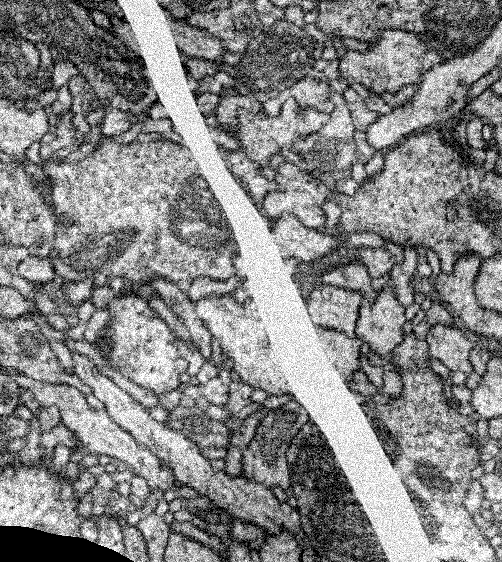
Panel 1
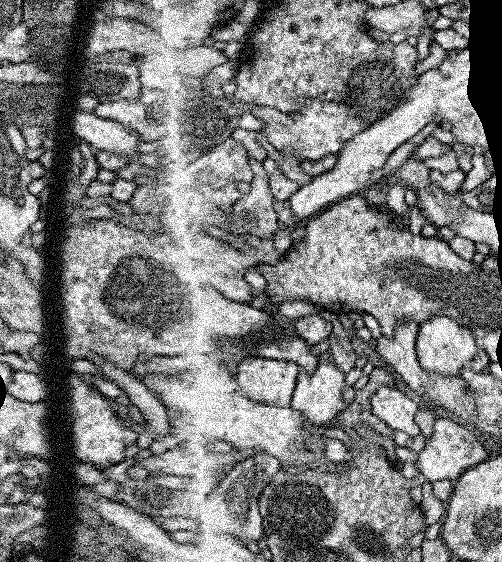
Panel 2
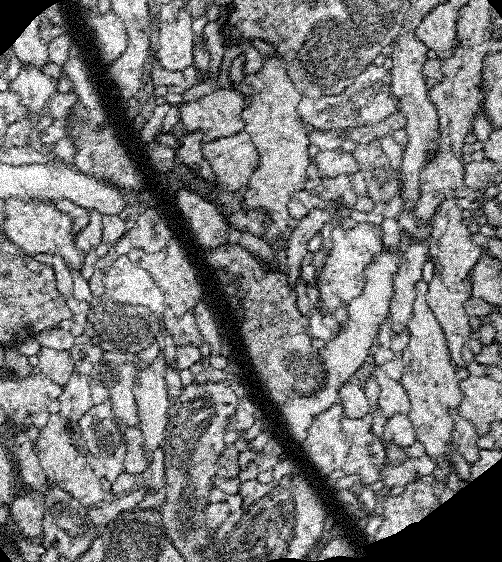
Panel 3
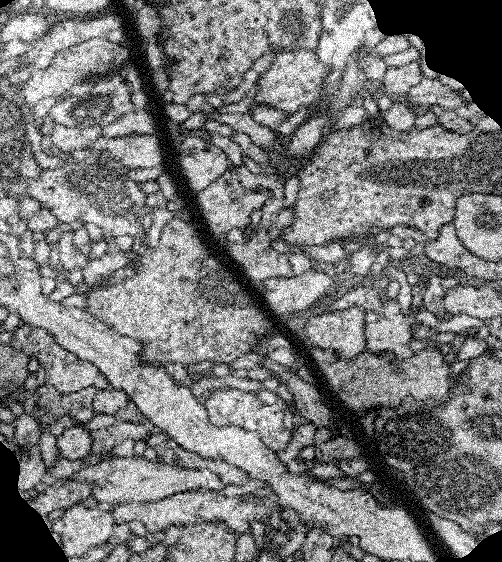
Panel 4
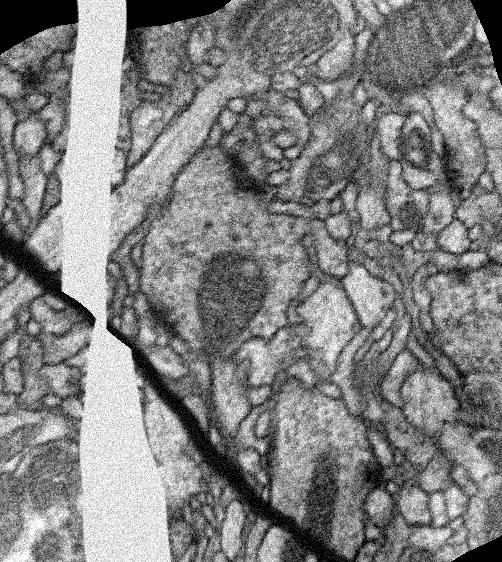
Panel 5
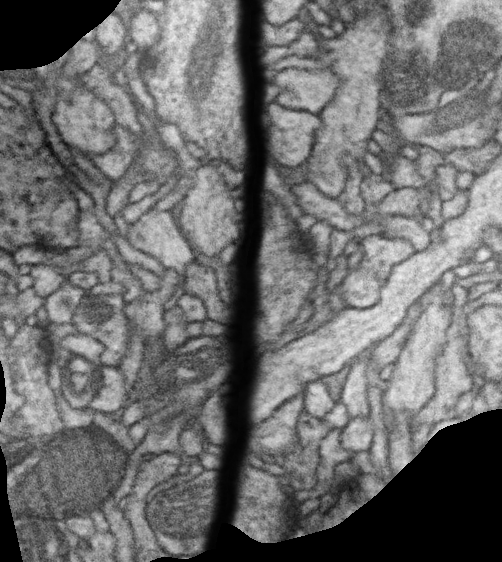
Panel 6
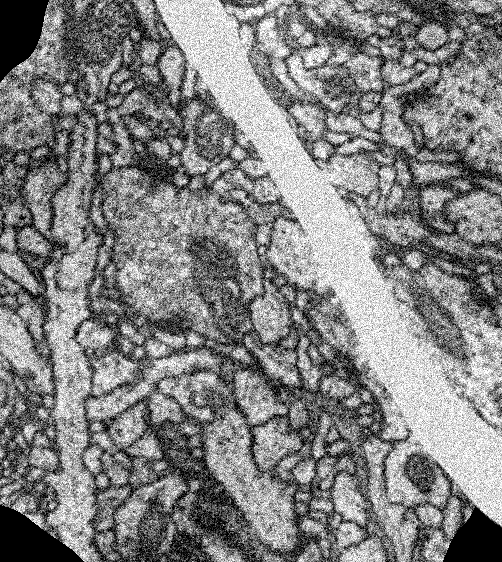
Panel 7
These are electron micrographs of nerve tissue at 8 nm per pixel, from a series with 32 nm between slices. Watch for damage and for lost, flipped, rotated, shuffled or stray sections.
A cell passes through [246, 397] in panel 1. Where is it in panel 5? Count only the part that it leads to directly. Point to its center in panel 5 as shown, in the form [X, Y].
[63, 381]

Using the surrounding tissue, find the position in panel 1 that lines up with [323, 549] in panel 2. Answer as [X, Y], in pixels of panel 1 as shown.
[346, 500]

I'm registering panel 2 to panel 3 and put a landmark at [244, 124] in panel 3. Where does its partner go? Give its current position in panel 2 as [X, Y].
[292, 411]

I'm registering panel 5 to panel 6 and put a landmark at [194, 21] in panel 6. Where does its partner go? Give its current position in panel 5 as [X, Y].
[336, 522]

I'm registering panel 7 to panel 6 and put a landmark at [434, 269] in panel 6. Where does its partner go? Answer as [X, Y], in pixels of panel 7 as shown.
[63, 397]

